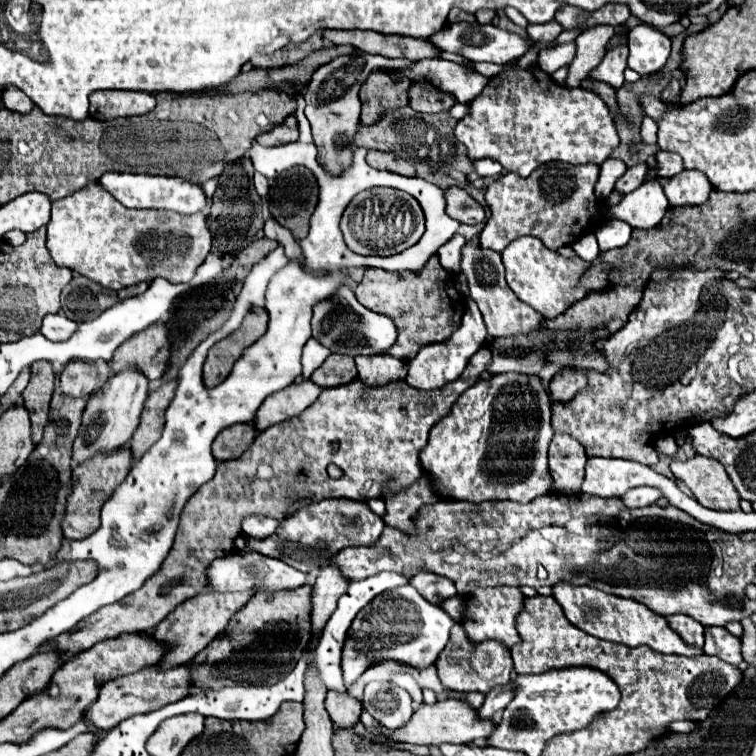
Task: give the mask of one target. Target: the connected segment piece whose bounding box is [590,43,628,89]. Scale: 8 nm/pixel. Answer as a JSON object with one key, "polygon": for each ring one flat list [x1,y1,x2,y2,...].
{"polygon":[[618,43,616,47,608,49,606,57,598,65,598,69,594,69,590,73,590,77,596,79,596,81,610,83,614,89,620,89,624,85,626,59,628,59,628,45,626,43]]}

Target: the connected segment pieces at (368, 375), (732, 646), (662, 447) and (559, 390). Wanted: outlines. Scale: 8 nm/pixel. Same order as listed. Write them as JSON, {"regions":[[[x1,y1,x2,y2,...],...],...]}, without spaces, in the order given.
{"regions":[[[358,355,354,357,354,361,358,365,358,377,366,385,384,385,386,381,392,379,404,379,408,369,404,361,390,355,374,355,374,357]],[[706,627,704,653,720,657,722,661,736,666,743,660,741,639,728,633,724,627]],[[662,435,656,439,656,449,664,455,676,455,678,445,676,445,676,439,672,435]],[[556,373,550,381,550,395,552,395,552,399,558,399,558,401,570,401,584,387,586,387,586,375]]]}

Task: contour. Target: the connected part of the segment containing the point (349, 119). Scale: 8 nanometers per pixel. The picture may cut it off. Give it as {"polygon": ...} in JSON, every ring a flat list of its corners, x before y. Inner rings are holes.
{"polygon":[[348,55,348,57,338,57,314,71,314,75,304,91,304,99,306,99,304,113,312,125,314,145,318,147,318,161,322,165,326,165,326,169,330,169,330,173,340,173,352,161,354,133,358,129,358,117,360,117,358,91,360,91,362,83,366,81,366,77,370,75,370,71,374,67,404,69,416,62,406,61,405,58,378,57,378,55]]}

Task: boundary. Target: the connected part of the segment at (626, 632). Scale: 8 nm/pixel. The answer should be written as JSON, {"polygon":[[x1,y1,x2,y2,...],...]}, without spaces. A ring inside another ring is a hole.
{"polygon":[[568,583,556,585,552,595,562,605,568,621,574,623,576,627,580,627,582,631,586,631,588,635,594,635,594,637,606,639,606,641,614,641,614,643,622,643,628,647,648,645,650,649,654,649,658,653,674,653,674,655,686,655,686,657,702,655,702,649,694,649,692,645,686,645,686,641,682,641,682,637,678,637,678,633,674,633,674,629,668,627,666,617,656,615,646,605,640,605,634,599,608,595,608,593,592,589,592,587,572,587]]}

